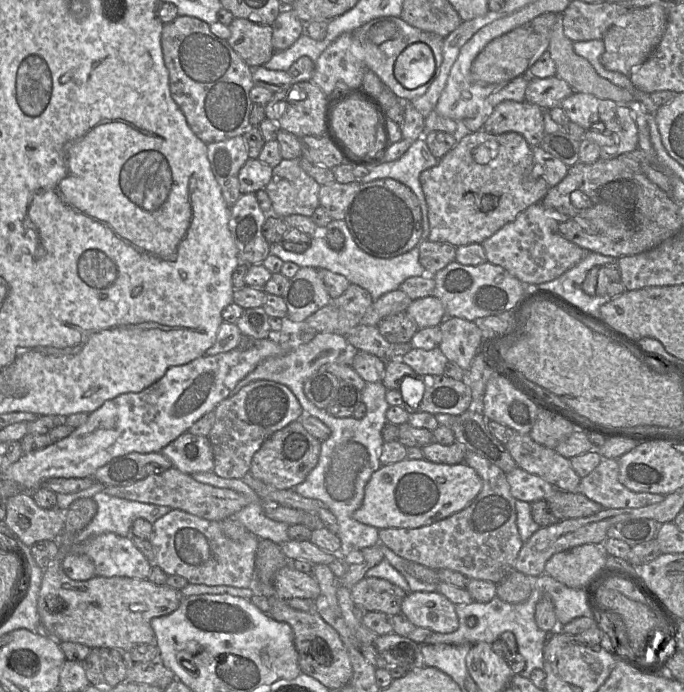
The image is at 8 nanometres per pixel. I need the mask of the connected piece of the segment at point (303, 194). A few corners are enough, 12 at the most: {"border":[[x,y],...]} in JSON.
{"border":[[282,159],[264,190],[273,214],[311,217],[320,186]]}

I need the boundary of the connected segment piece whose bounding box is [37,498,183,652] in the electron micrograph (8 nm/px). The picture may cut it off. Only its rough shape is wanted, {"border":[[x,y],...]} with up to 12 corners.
{"border":[[63,513],[37,611],[58,642],[128,652],[155,643],[150,621],[181,591],[149,579],[70,579],[62,562],[96,515]]}

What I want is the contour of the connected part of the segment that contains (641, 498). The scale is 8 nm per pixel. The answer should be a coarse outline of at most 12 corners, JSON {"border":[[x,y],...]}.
{"border":[[603,458],[579,491],[604,509],[641,508],[666,495],[633,492]]}

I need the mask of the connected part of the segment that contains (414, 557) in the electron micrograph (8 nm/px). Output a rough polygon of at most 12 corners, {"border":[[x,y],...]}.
{"border":[[475,453],[482,488],[419,528],[379,530],[408,562],[500,583],[523,545],[506,473]]}

